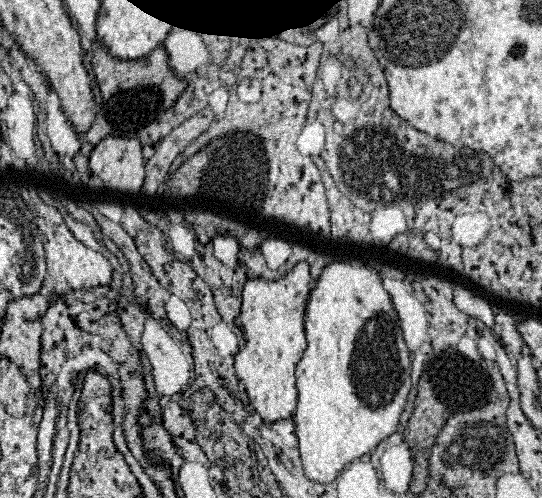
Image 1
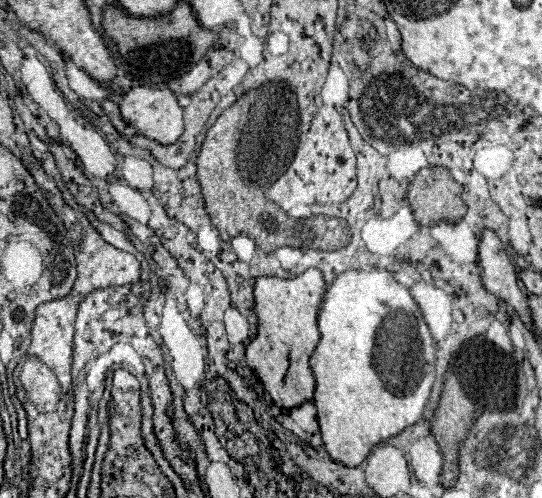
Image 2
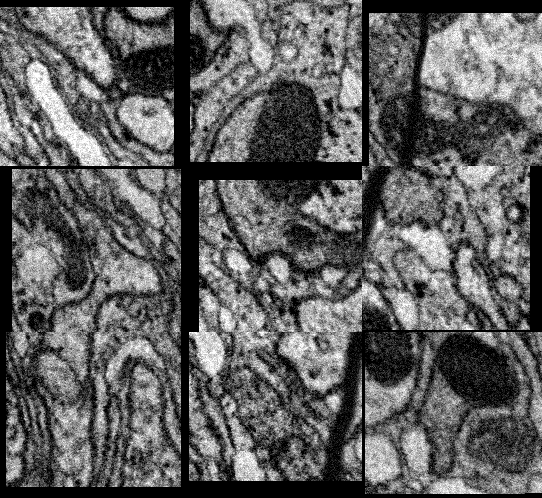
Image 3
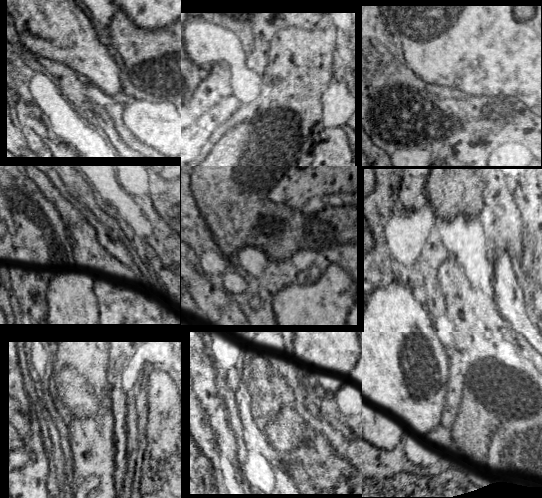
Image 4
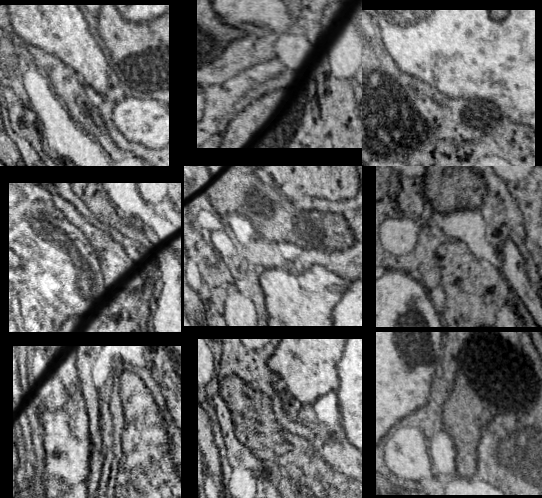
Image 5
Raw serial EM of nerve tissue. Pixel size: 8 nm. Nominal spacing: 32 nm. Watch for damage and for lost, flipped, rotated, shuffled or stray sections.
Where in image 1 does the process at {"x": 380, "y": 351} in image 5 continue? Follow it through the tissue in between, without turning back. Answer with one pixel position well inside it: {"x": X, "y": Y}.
{"x": 350, "y": 386}

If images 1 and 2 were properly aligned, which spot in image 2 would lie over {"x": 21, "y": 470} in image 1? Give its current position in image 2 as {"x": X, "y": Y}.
{"x": 51, "y": 469}

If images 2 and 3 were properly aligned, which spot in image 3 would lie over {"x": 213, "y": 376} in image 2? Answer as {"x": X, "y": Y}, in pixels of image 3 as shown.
{"x": 237, "y": 366}

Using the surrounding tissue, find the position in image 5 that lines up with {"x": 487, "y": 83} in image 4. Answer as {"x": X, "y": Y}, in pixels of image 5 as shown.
{"x": 462, "y": 83}

